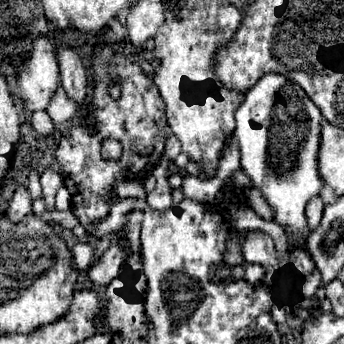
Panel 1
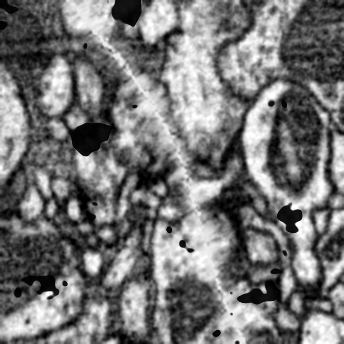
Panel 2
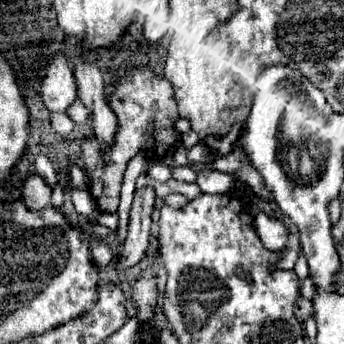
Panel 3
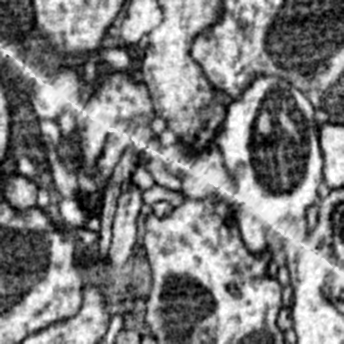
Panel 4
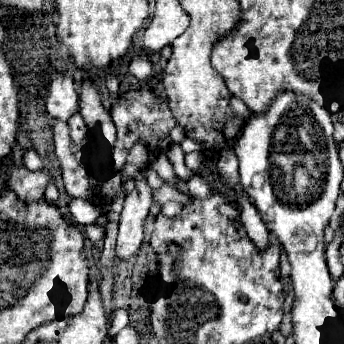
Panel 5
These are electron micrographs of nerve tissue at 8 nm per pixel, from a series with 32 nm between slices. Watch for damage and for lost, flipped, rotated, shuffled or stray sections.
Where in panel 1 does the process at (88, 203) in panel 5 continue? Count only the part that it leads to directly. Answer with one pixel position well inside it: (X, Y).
(63, 199)

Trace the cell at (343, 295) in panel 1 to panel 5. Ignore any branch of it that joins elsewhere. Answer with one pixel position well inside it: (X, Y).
(342, 295)

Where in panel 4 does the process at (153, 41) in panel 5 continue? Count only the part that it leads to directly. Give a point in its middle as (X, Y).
(145, 14)

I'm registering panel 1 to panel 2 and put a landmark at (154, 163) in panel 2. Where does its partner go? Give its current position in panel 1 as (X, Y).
(142, 154)

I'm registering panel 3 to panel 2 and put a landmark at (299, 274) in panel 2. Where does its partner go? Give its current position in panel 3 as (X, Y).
(314, 263)

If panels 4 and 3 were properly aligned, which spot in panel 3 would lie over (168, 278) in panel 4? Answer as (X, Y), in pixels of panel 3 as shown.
(185, 270)

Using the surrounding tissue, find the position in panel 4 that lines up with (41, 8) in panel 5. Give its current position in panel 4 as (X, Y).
(17, 4)

